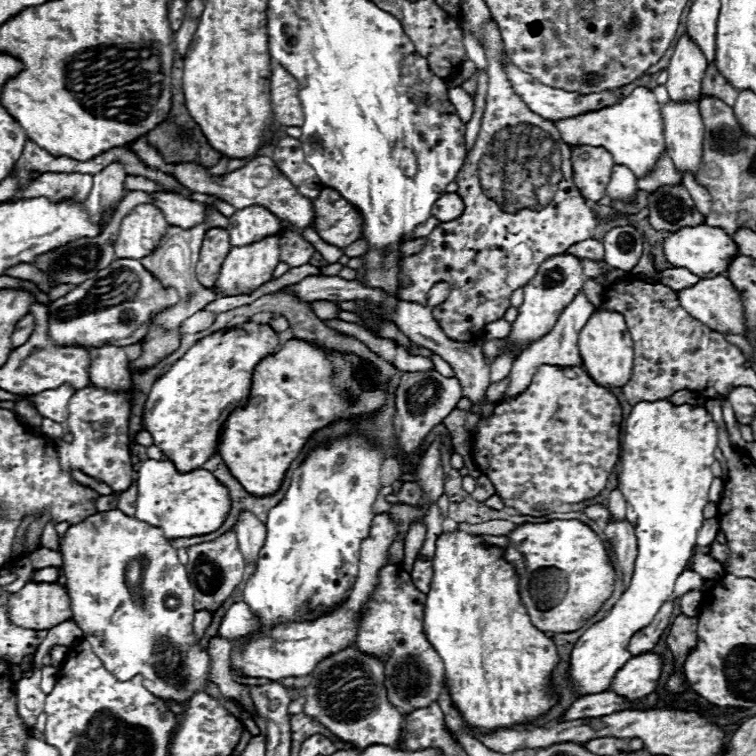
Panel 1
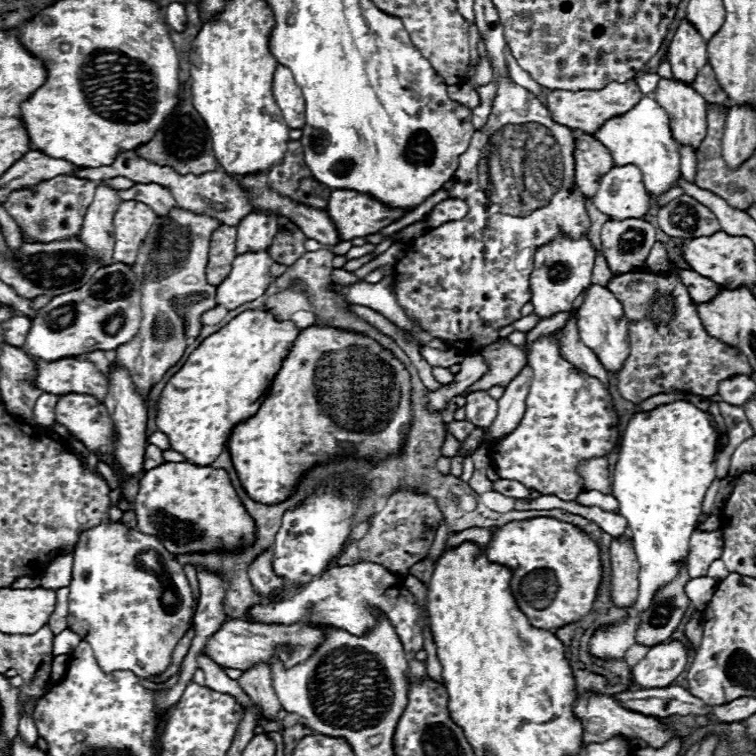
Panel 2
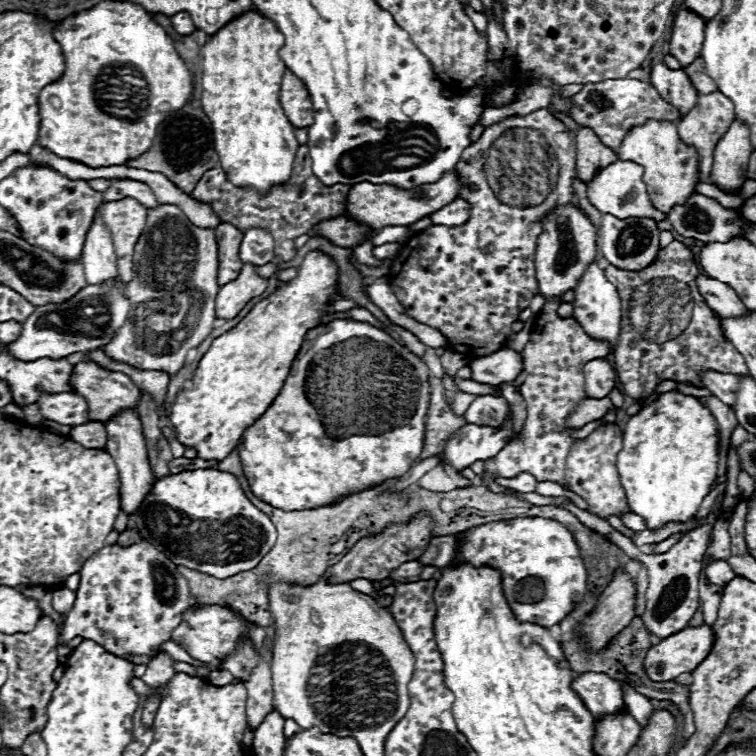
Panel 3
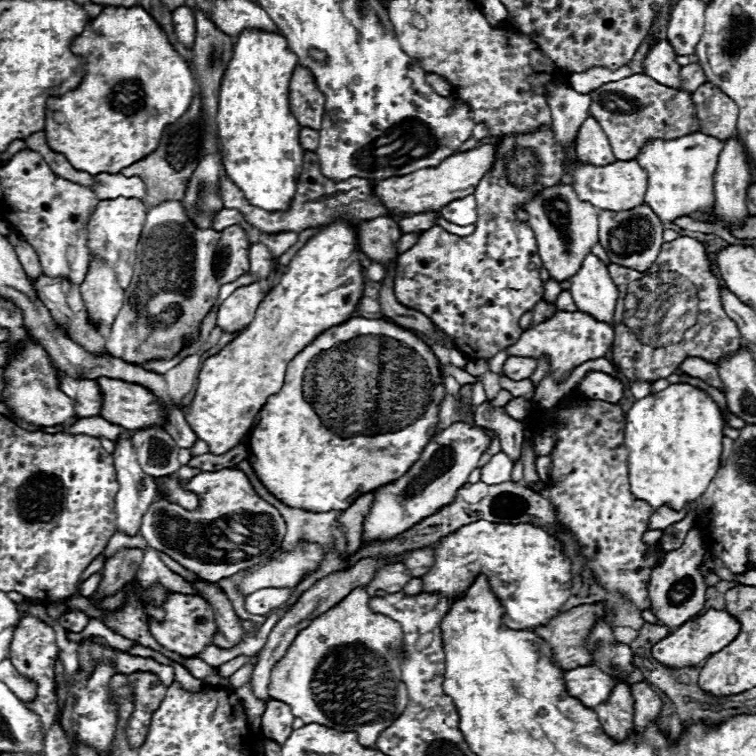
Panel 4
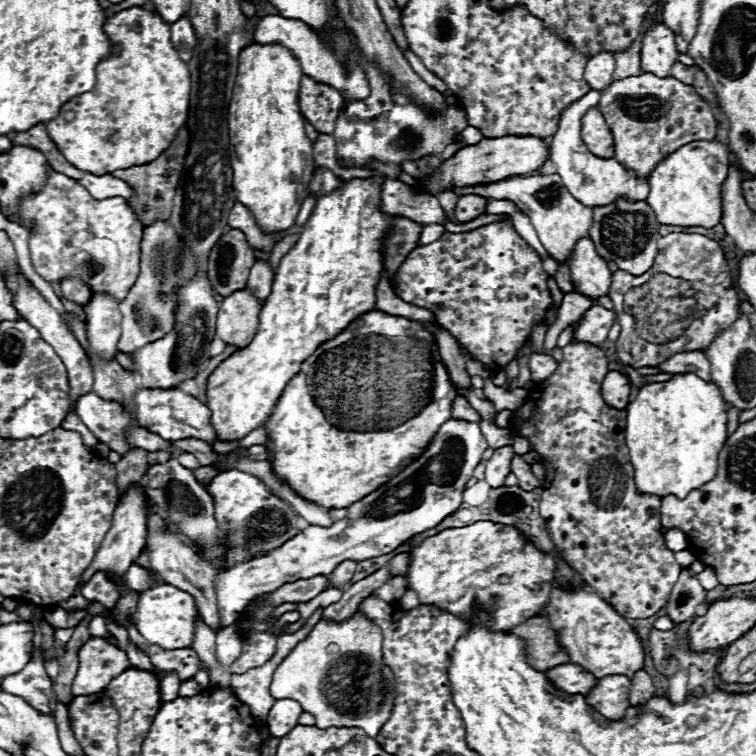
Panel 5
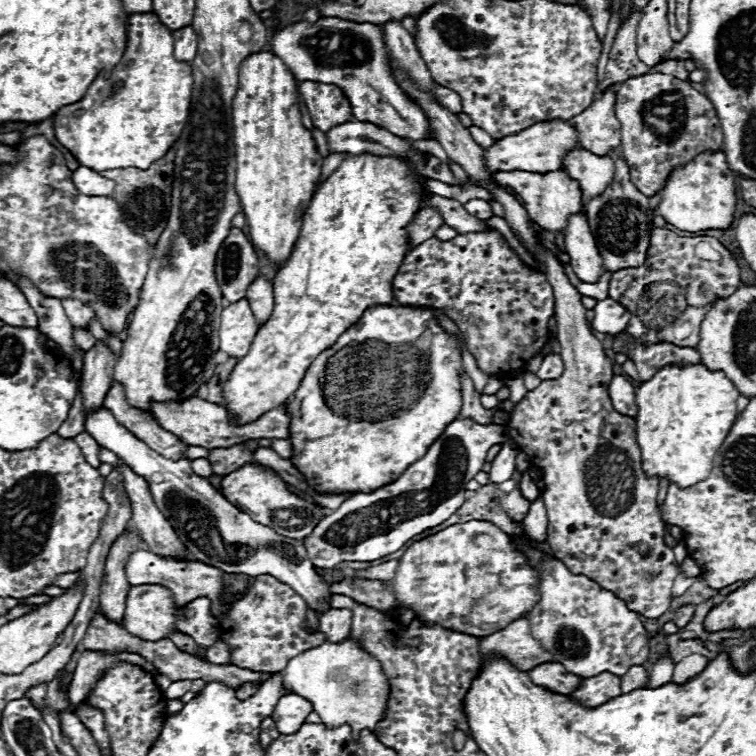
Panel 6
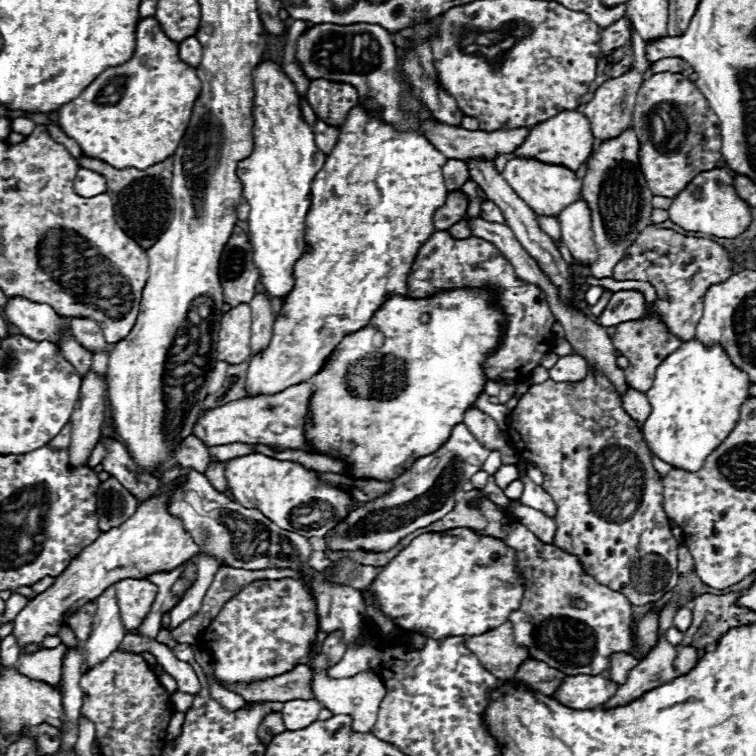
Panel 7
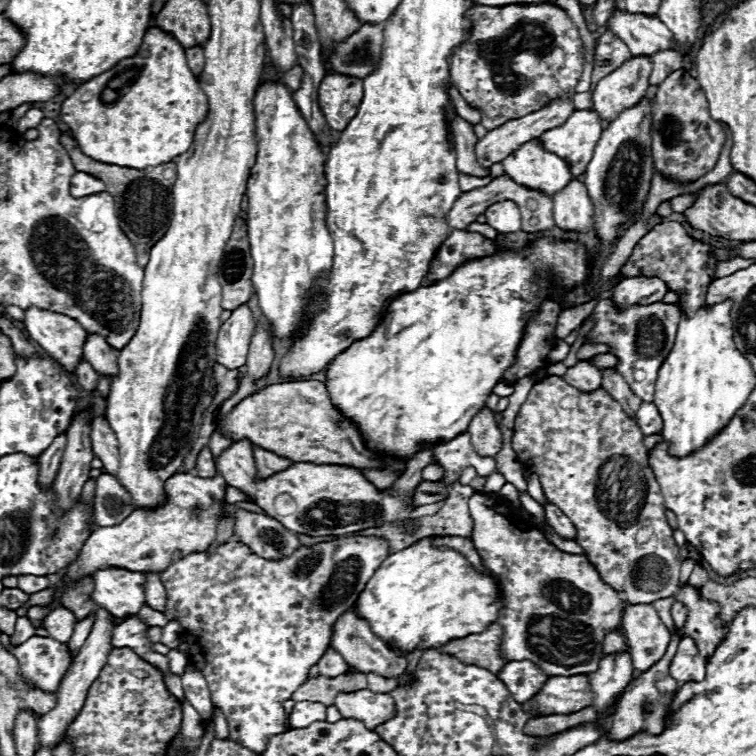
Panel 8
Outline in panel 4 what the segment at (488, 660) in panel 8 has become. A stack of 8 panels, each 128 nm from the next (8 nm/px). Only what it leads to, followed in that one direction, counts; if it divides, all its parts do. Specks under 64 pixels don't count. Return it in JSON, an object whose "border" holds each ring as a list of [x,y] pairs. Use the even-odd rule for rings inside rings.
{"border":[[[584,604],[568,612],[560,612],[548,624],[530,630],[534,630],[550,644],[554,654],[552,660],[562,670],[572,670],[590,664],[590,654],[584,648],[584,638],[588,636],[598,616],[604,618],[604,608],[600,604]]]}

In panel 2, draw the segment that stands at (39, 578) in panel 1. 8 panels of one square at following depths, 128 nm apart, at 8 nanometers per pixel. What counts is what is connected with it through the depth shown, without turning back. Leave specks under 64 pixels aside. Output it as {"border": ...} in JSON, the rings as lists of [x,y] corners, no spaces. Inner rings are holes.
{"border":[[[72,554],[54,560],[46,568],[46,574],[42,574],[42,586],[44,588],[52,588],[52,590],[70,586],[70,580],[72,580],[72,562],[74,562]]]}

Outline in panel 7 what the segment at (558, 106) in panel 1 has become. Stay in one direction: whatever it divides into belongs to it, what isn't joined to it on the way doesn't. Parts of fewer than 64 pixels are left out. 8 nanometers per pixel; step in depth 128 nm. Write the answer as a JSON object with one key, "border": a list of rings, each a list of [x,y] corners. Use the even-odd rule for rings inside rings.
{"border":[[[652,74],[638,92],[634,112],[644,112],[640,128],[634,130],[642,144],[640,168],[652,194],[674,198],[690,184],[692,178],[696,178],[700,172],[712,170],[722,158],[722,134],[718,118],[696,84],[684,74]]]}

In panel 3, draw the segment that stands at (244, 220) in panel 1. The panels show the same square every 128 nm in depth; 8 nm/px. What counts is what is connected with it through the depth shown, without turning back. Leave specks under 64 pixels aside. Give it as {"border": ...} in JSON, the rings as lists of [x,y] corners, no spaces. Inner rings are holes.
{"border":[[[252,228],[244,232],[242,244],[240,244],[240,258],[246,264],[254,266],[264,266],[272,262],[274,256],[274,240],[266,230]]]}

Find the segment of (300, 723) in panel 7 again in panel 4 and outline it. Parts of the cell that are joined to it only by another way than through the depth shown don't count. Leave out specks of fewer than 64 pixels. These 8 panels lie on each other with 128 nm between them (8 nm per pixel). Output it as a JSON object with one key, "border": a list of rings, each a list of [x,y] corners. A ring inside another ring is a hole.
{"border":[[[270,700],[262,716],[262,732],[264,736],[276,740],[278,744],[284,744],[284,740],[292,732],[292,722],[294,716],[288,704],[280,704],[280,700]]]}

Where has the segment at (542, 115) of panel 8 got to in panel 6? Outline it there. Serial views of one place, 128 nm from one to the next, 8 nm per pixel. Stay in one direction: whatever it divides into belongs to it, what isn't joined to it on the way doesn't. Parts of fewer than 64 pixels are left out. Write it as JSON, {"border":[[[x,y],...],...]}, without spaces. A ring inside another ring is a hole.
{"border":[[[320,18],[314,24],[298,22],[276,32],[272,50],[284,60],[284,64],[300,82],[312,80],[342,88],[350,100],[356,120],[382,126],[400,138],[432,140],[428,116],[396,84],[388,64],[388,50],[380,26],[358,24],[340,18]]]}

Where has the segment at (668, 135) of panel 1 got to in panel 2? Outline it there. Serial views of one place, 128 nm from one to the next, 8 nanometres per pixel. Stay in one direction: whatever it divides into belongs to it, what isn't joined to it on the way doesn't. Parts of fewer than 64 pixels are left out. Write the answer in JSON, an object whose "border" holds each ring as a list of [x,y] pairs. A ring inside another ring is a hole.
{"border":[[[660,78],[650,96],[666,110],[674,140],[678,144],[690,144],[698,148],[708,130],[708,102],[690,84],[674,78]]]}

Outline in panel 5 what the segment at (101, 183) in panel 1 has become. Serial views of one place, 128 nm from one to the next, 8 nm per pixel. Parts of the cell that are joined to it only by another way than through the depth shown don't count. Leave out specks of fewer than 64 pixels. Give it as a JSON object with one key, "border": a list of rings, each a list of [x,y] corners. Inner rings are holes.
{"border":[[[92,296],[92,300],[84,306],[88,318],[88,340],[90,348],[102,360],[112,360],[118,352],[116,344],[120,338],[120,310],[118,304],[108,296]]]}

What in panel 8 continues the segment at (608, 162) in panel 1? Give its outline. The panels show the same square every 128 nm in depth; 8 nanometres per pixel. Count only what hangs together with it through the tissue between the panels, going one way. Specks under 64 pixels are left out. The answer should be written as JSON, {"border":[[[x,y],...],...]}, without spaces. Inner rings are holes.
{"border":[[[634,56],[604,76],[592,92],[592,110],[612,122],[624,108],[638,104],[650,88],[652,56]]]}

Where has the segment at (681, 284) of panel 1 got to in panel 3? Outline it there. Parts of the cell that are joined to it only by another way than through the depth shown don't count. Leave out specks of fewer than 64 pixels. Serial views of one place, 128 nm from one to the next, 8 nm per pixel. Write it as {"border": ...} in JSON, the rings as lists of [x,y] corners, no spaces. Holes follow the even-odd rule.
{"border":[[[698,276],[696,284],[708,306],[722,318],[746,314],[742,300],[736,296],[732,288],[728,288],[728,284],[720,284],[720,280],[712,280],[708,276]]]}

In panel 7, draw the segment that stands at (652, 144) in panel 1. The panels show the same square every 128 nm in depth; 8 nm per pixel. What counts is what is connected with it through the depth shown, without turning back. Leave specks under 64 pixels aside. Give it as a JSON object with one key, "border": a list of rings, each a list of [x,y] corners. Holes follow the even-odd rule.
{"border":[[[714,168],[714,170],[698,174],[686,186],[686,190],[682,190],[674,198],[674,204],[668,208],[670,220],[690,232],[704,232],[718,238],[740,236],[750,226],[752,214],[750,214],[750,206],[744,204],[744,200],[740,200],[740,196],[736,194],[732,186],[732,178],[734,174],[728,168],[724,170]]]}

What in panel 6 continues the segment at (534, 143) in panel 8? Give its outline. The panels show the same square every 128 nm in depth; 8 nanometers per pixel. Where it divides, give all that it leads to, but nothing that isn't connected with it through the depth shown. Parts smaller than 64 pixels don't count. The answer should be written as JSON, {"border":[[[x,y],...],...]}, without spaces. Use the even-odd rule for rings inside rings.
{"border":[[[512,170],[512,172],[498,172],[494,176],[494,180],[504,186],[510,188],[514,194],[520,196],[522,206],[528,210],[530,218],[544,230],[550,232],[564,232],[564,228],[568,226],[568,218],[570,214],[580,212],[582,206],[582,190],[578,180],[572,180],[564,170],[556,170],[556,172],[524,172],[524,170]]]}

